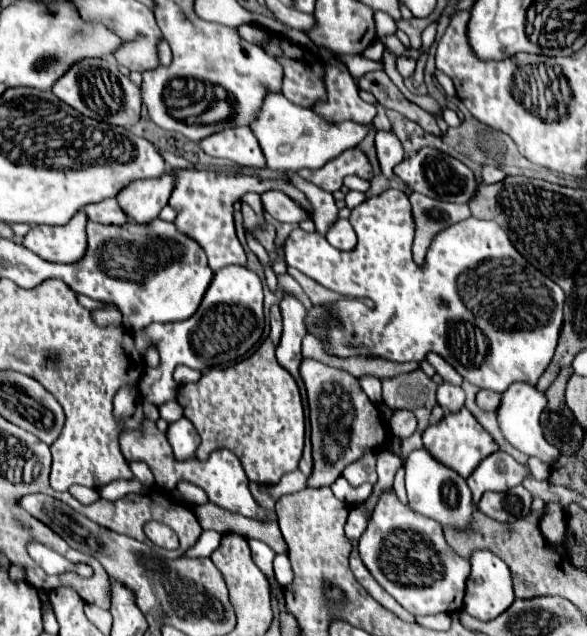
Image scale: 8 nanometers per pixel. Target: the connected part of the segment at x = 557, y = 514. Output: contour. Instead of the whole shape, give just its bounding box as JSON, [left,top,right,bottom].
[540,503,566,545]

